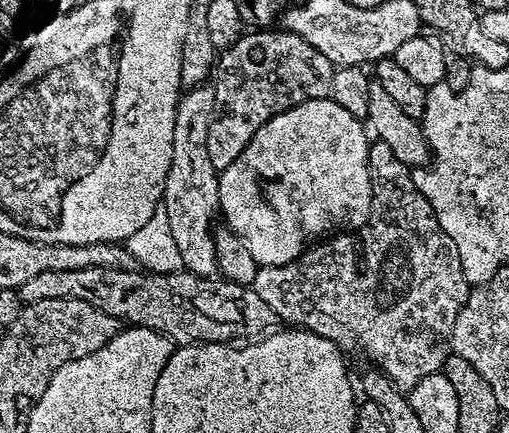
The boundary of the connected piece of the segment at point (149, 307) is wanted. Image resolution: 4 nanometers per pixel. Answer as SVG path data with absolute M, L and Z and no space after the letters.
M94 266L73 268L65 272L41 272L33 276L33 280L25 280L25 284L18 287L17 291L24 304L54 298L85 300L85 304L93 304L93 308L101 308L101 312L113 316L120 324L149 328L153 332L164 334L176 347L255 340L280 325L279 317L273 312L273 308L269 308L269 304L265 304L265 300L261 300L261 296L257 296L257 292L251 286L231 283L220 276L191 274L185 269L178 270L175 274L153 274L143 268L114 270Z

